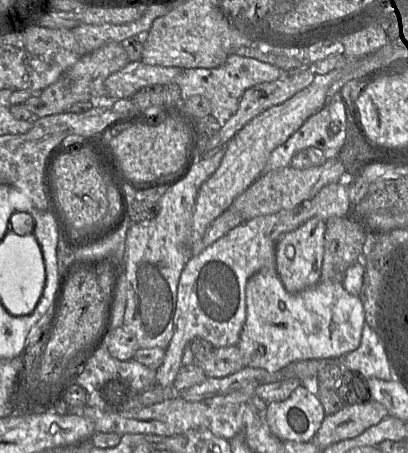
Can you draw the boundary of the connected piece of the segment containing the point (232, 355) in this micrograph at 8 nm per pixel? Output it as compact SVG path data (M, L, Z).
M194 338L186 347L182 364L197 364L207 377L223 377L245 368L236 346L215 347L203 338Z

